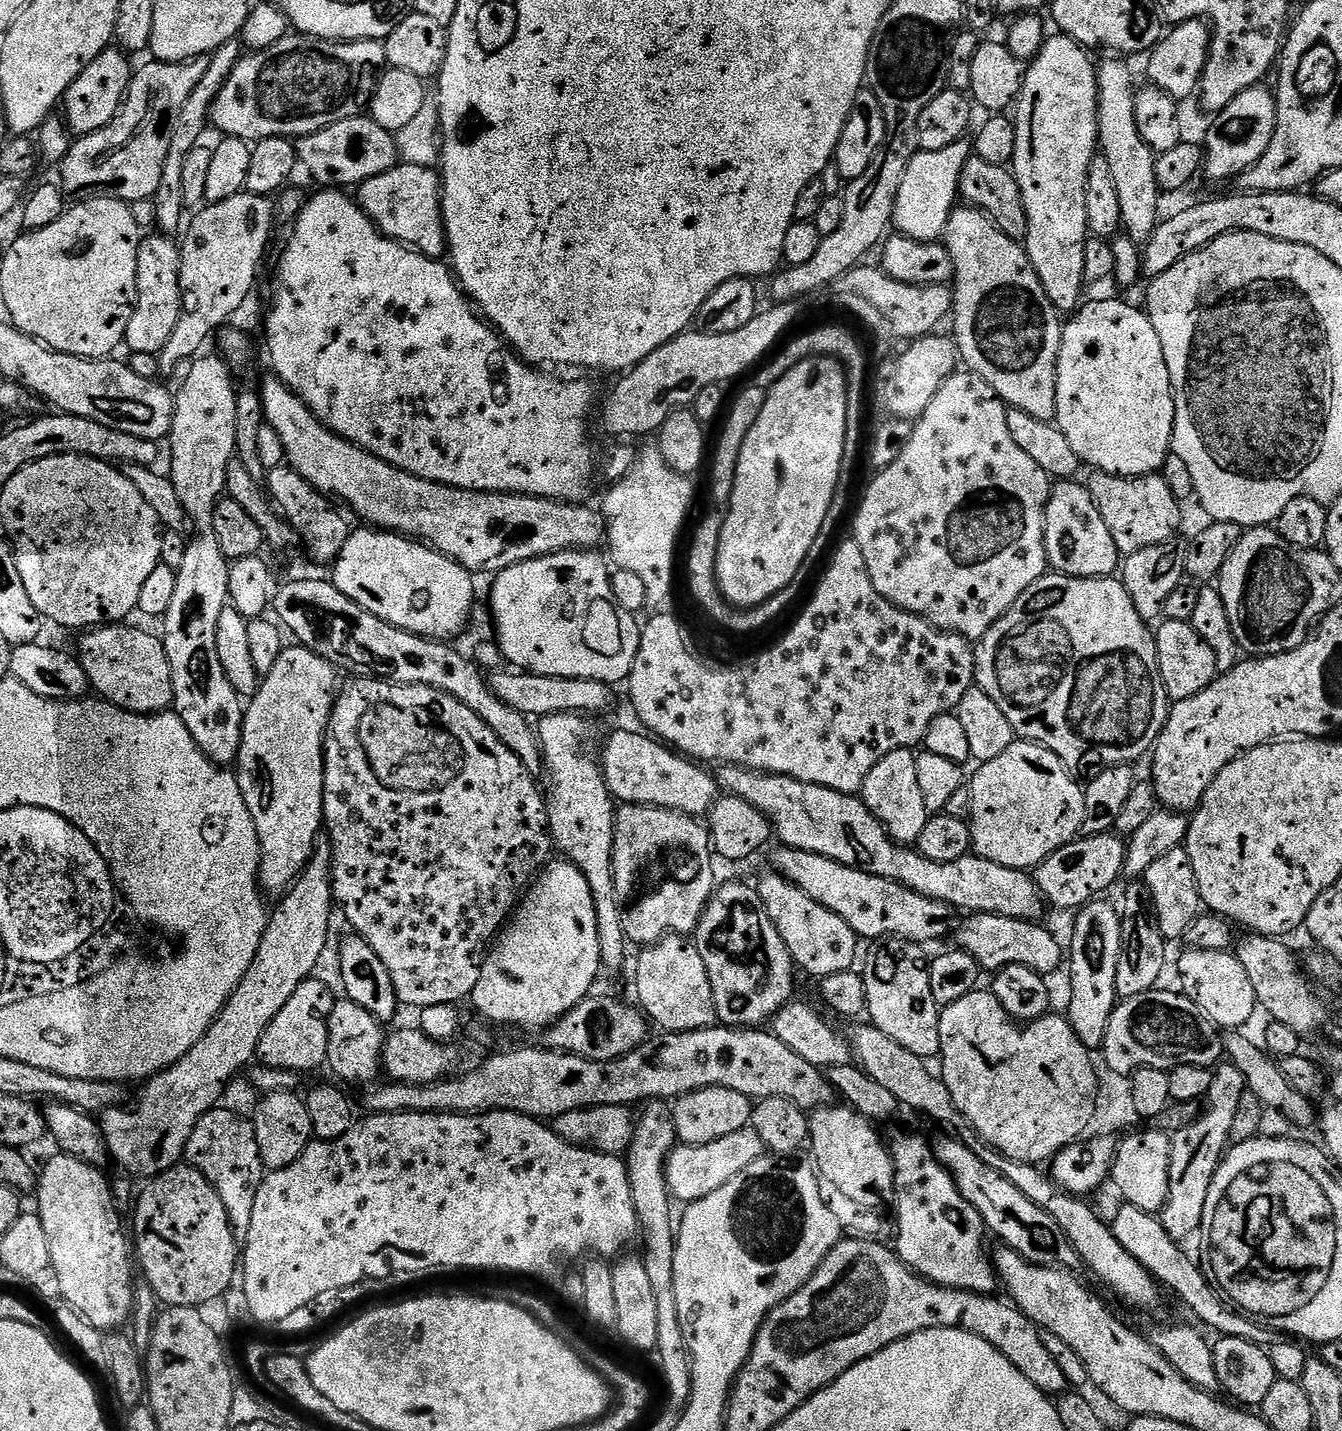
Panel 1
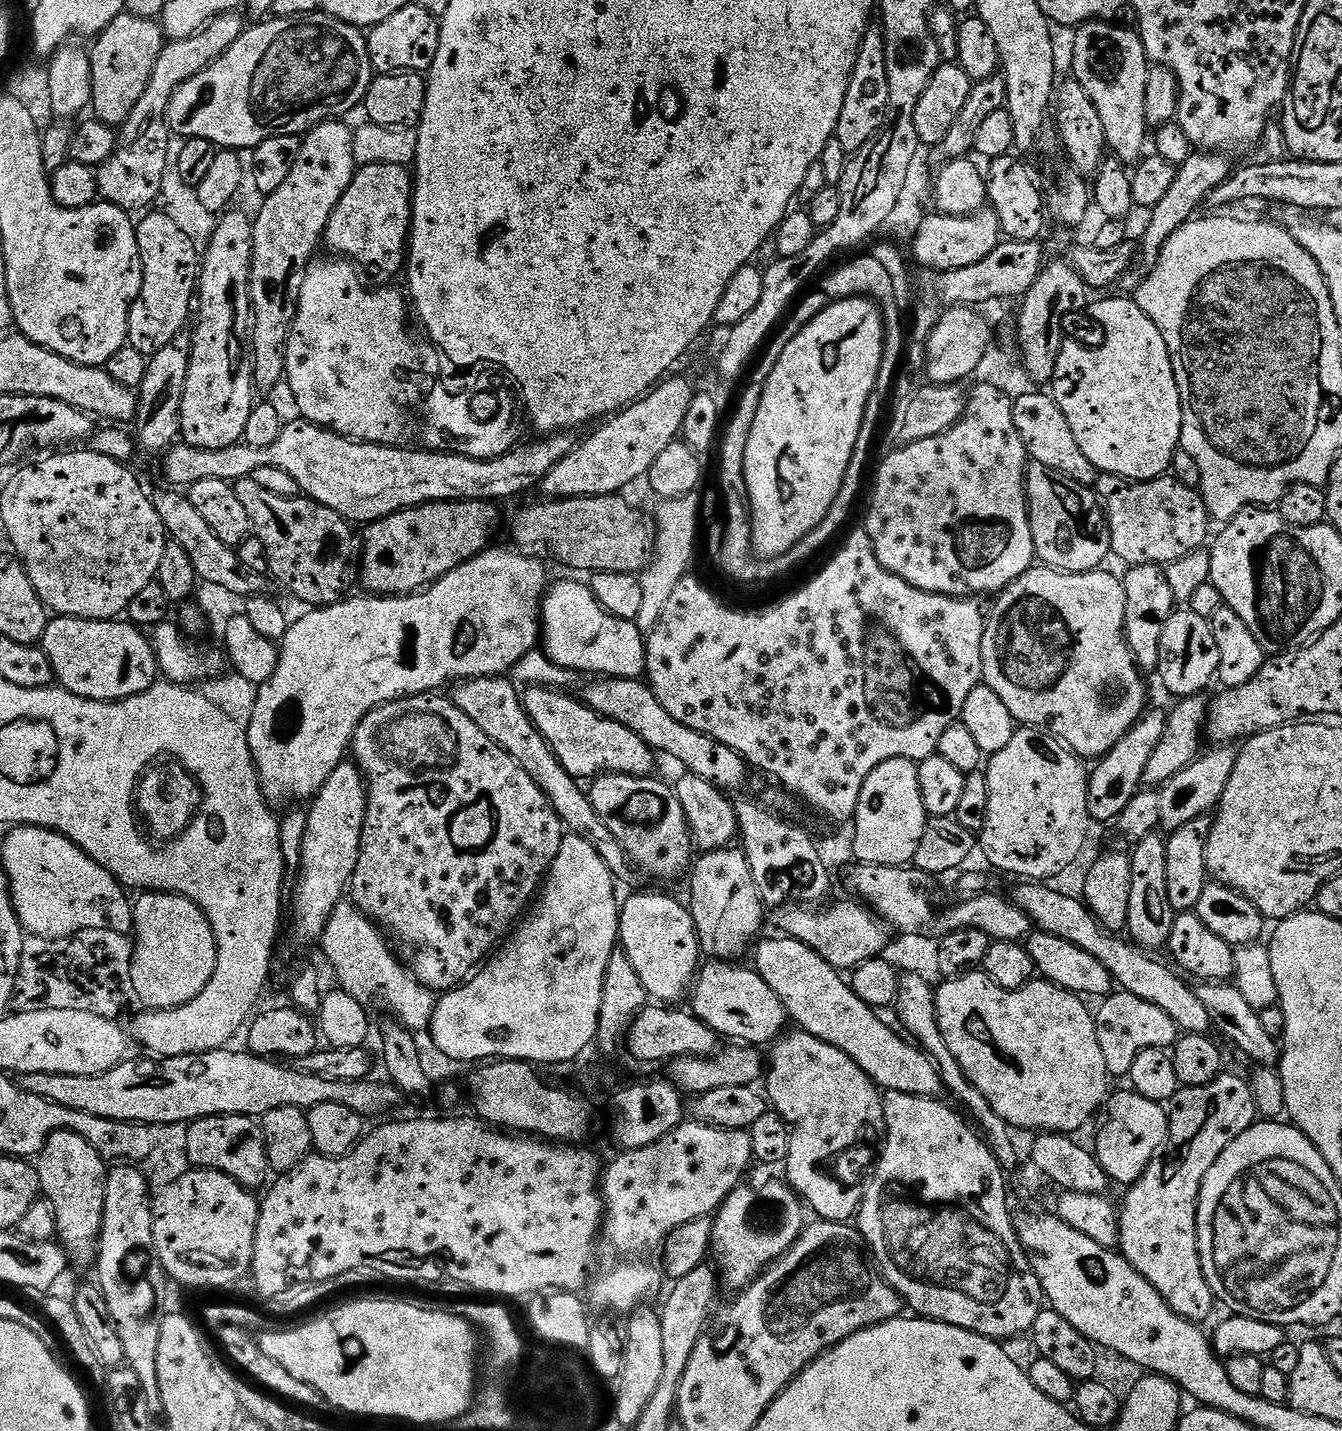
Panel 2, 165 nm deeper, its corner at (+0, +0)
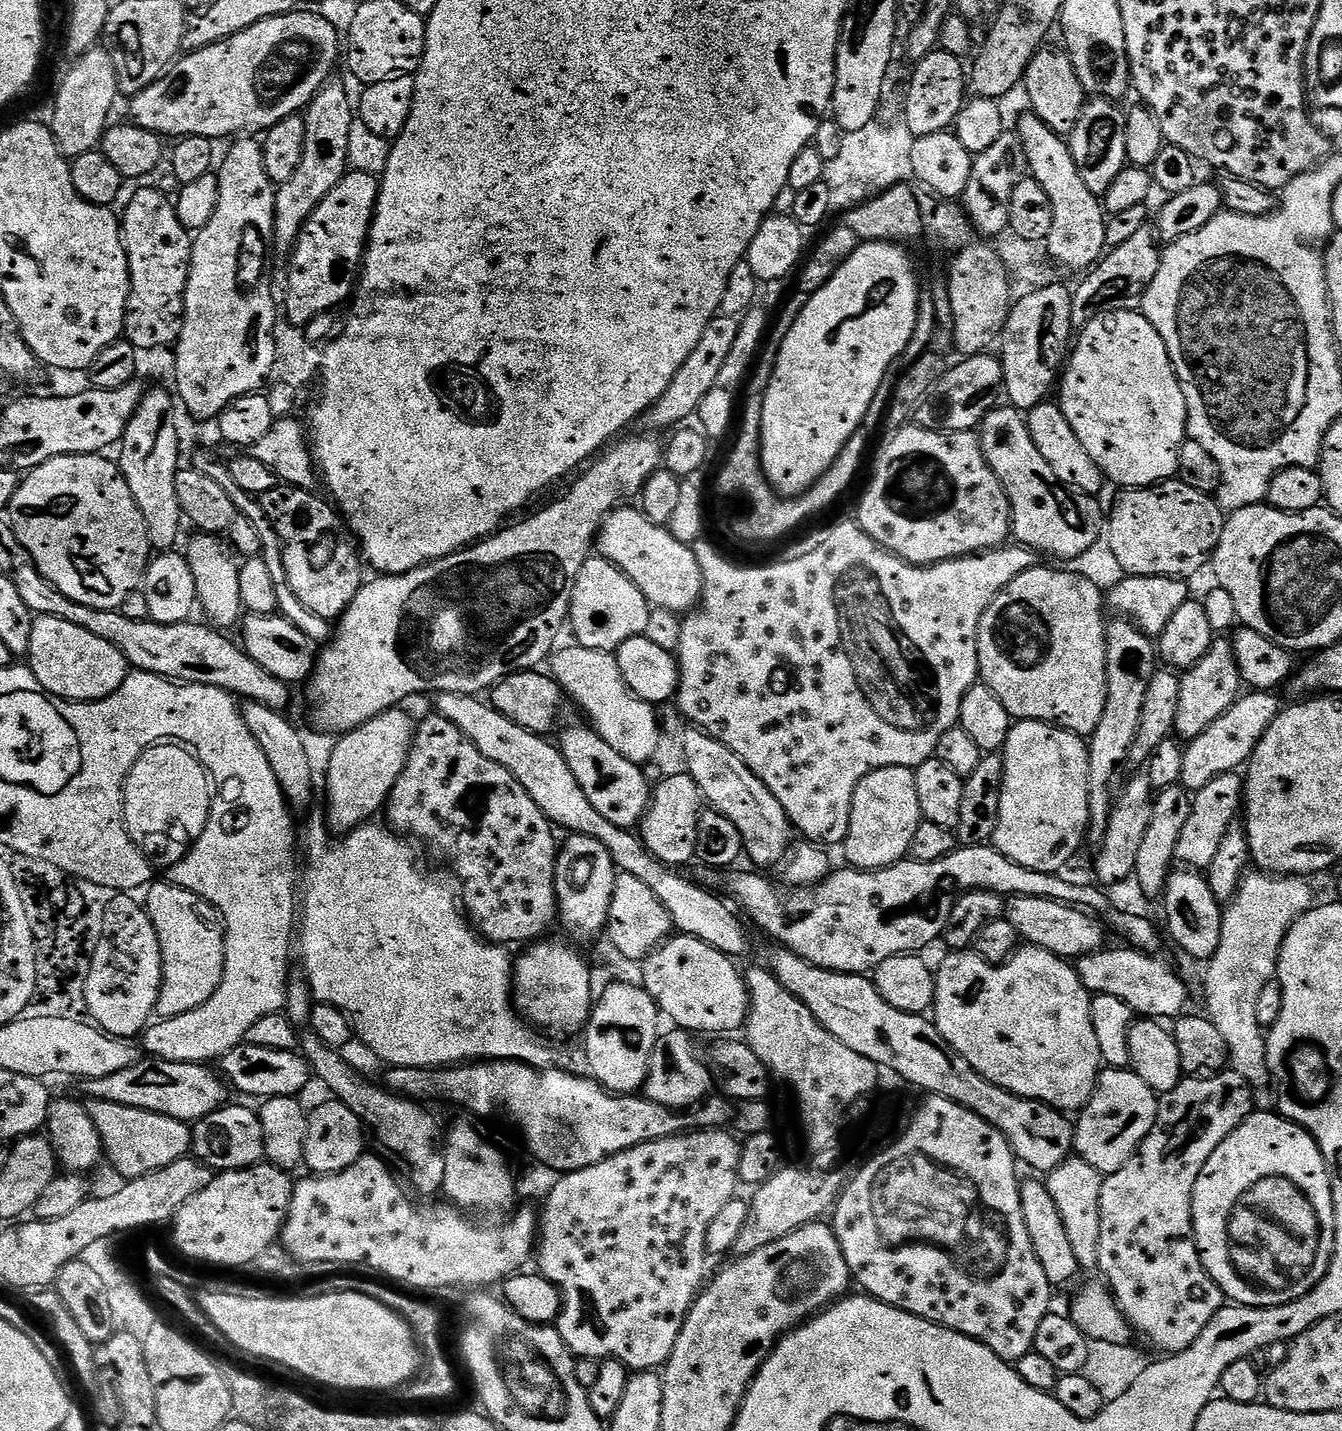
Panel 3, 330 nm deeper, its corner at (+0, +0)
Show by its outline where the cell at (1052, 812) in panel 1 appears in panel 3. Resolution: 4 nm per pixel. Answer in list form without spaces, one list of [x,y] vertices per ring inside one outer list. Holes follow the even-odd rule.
[[[1016,720],[1010,730],[1010,734],[1006,738],[1006,742],[1004,743],[1002,755],[1004,758],[1004,785],[1002,786],[1002,802],[1000,803],[1000,809],[998,810],[998,826],[996,827],[996,834],[994,837],[995,848],[1006,858],[1010,858],[1014,862],[1018,862],[1018,866],[1026,866],[1030,870],[1038,870],[1039,872],[1054,872],[1057,874],[1063,873],[1065,871],[1063,868],[1075,858],[1076,851],[1083,846],[1084,840],[1086,844],[1086,837],[1090,832],[1090,825],[1088,822],[1088,745],[1085,737],[1077,736],[1075,732],[1068,732],[1064,728],[1057,728],[1055,724],[1045,724],[1042,720]]]

